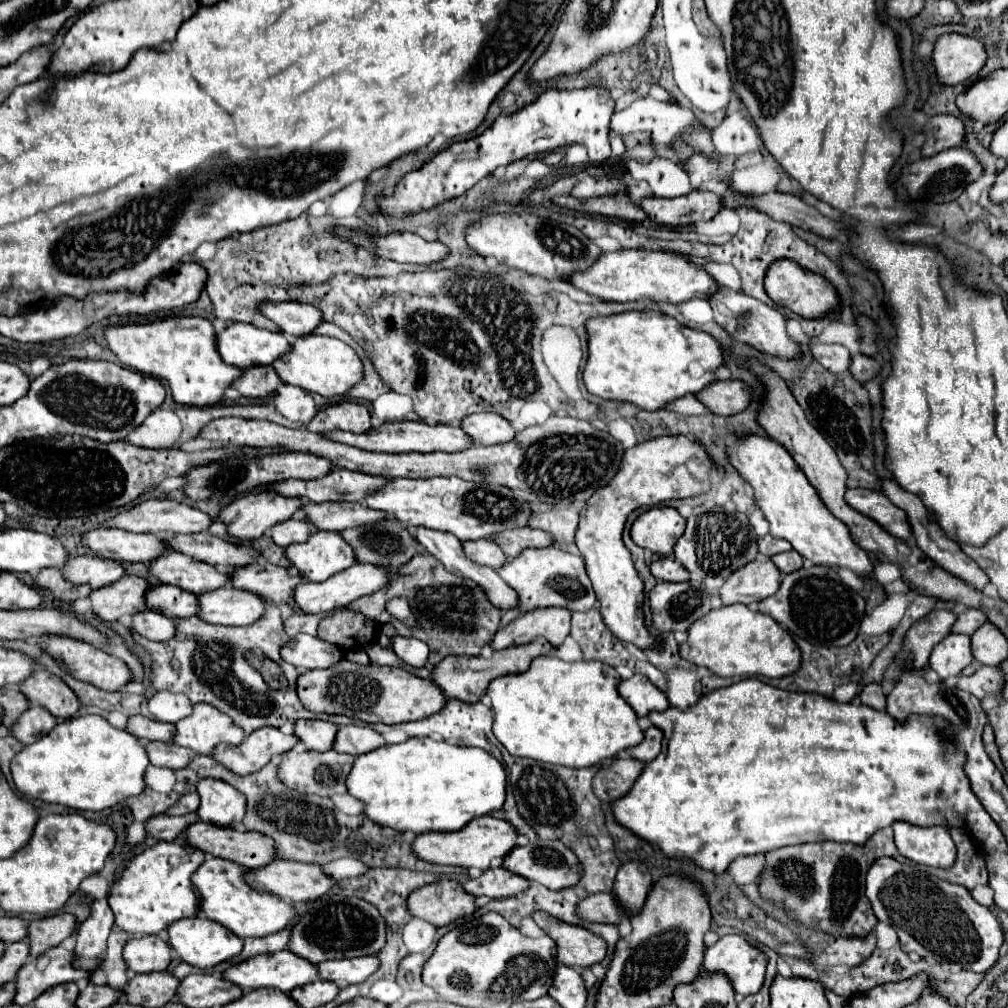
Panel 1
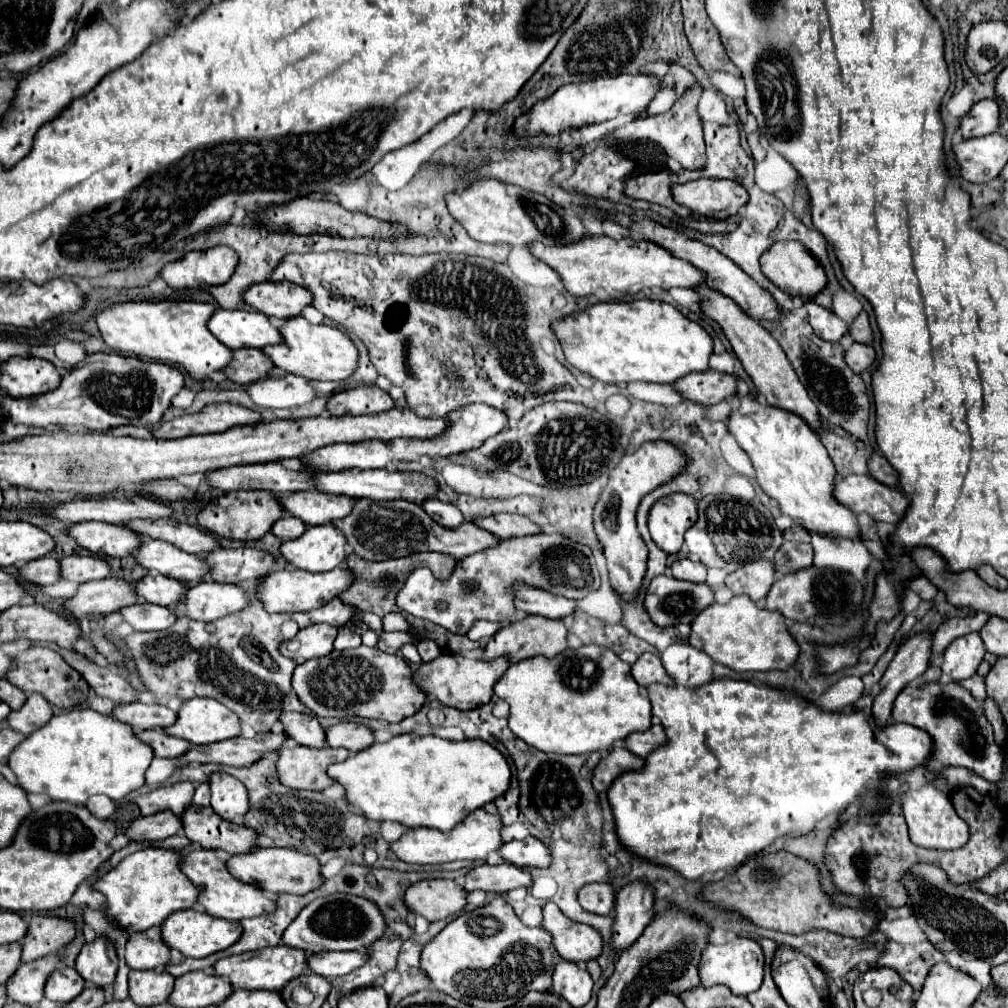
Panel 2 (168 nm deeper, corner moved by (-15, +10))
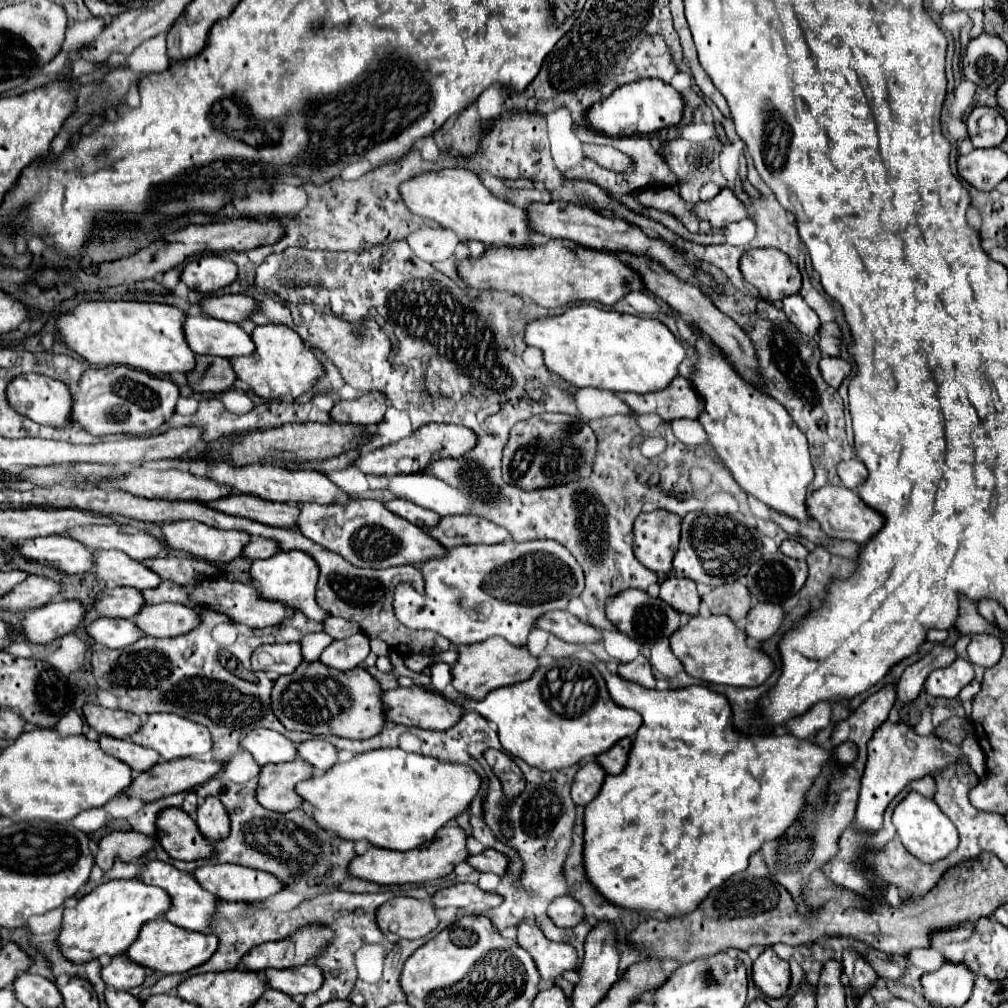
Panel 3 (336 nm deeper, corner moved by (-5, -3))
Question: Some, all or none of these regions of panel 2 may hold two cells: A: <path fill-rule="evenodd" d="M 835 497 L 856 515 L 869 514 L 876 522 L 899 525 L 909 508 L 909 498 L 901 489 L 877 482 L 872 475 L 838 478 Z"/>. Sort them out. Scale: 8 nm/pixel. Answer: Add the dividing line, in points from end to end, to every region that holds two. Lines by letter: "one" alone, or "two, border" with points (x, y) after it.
A: one

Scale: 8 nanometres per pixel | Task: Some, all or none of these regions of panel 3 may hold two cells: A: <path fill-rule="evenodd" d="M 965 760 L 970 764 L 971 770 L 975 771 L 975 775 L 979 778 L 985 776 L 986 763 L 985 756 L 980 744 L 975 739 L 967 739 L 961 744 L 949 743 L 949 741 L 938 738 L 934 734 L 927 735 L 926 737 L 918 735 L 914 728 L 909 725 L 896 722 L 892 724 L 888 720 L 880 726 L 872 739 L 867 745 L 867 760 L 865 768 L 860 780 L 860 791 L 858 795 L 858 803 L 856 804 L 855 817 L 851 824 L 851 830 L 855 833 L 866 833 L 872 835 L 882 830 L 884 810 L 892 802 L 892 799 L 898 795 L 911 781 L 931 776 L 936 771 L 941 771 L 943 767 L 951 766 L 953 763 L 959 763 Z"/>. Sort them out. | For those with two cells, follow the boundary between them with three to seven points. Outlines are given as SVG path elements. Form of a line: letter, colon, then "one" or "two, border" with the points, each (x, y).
A: one

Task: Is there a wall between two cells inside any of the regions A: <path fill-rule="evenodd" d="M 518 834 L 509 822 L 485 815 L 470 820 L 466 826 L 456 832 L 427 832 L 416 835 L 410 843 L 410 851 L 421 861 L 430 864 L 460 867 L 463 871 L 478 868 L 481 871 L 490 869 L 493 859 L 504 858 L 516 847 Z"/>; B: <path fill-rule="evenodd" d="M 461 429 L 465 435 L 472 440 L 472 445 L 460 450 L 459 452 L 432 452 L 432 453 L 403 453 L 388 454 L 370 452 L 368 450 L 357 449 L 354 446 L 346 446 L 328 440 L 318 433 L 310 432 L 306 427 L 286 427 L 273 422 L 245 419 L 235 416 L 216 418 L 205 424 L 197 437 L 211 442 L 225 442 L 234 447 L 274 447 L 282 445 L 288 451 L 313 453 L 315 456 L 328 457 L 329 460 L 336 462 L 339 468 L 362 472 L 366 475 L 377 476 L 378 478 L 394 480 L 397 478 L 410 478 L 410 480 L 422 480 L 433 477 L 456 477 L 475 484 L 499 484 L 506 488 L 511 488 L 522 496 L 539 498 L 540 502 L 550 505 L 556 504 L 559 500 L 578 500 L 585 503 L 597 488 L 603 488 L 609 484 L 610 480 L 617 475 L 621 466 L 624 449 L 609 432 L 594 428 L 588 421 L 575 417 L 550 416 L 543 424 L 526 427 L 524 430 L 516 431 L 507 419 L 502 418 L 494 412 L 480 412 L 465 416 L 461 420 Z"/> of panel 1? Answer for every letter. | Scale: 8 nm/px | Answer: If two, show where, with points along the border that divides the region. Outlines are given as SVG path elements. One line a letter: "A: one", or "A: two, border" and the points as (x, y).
A: one
B: two, border (516, 431), (509, 441), (490, 445), (472, 445)

